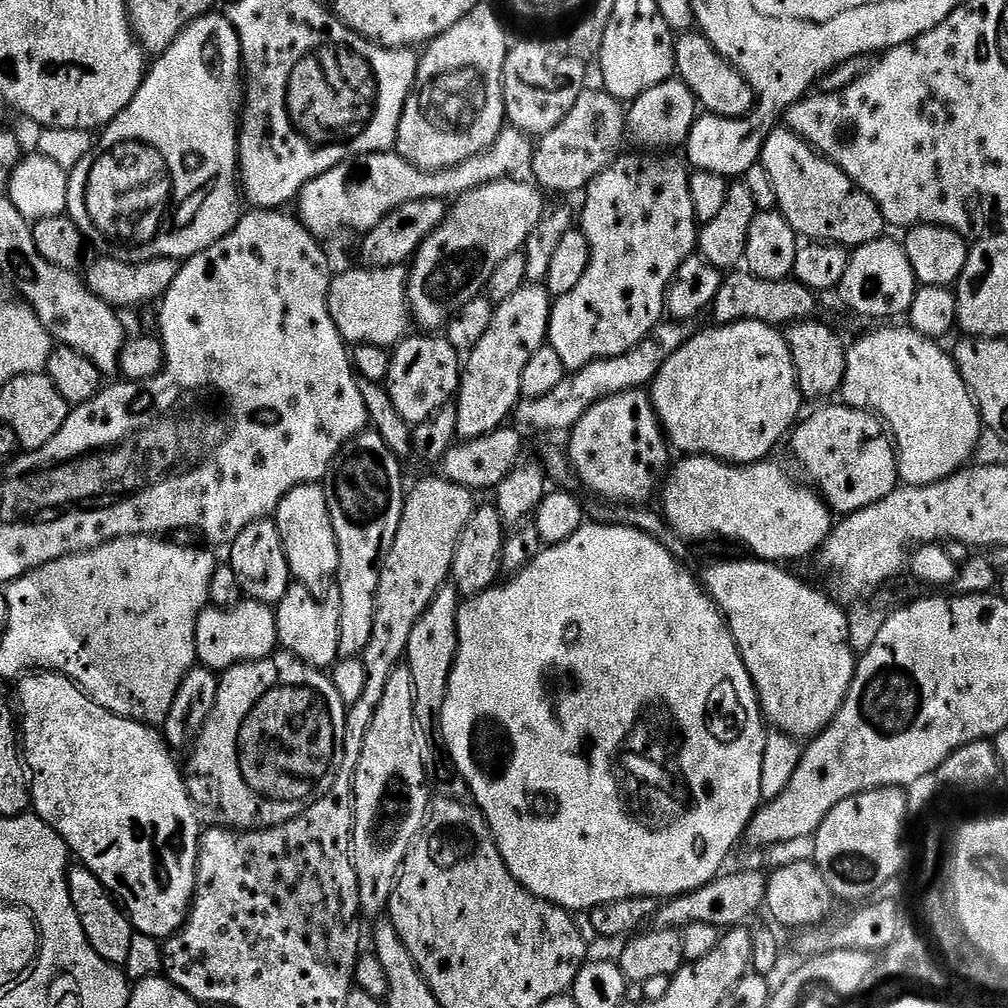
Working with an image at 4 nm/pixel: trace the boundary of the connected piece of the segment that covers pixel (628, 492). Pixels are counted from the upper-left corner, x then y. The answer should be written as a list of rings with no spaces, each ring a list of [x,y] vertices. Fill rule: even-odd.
[[[638,388],[602,398],[602,402],[590,406],[568,438],[566,455],[575,479],[596,495],[593,497],[616,506],[647,505],[670,468],[668,437],[656,417],[651,395]]]

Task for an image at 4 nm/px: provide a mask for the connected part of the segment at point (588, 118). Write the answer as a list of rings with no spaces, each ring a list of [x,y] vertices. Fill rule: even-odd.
[[[585,90],[578,102],[570,106],[570,114],[542,137],[539,137],[532,153],[530,165],[531,179],[545,193],[583,193],[592,179],[606,170],[622,155],[625,131],[626,108],[621,101],[614,99],[609,92]]]

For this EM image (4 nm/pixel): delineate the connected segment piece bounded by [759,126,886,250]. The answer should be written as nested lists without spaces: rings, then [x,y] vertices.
[[[777,126],[766,138],[759,163],[774,182],[776,208],[801,237],[855,250],[885,235],[880,207],[839,166],[786,126]]]

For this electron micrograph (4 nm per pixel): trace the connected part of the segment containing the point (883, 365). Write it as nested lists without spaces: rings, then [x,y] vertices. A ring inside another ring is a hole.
[[[888,326],[877,327],[880,328],[877,332],[872,332],[869,336],[862,337],[853,348],[851,345],[847,349],[846,374],[844,375],[844,385],[840,388],[839,395],[847,407],[871,410],[886,425],[887,431],[894,441],[894,447],[896,449],[896,471],[901,485],[913,488],[914,486],[933,484],[939,480],[946,479],[948,476],[953,476],[955,472],[959,472],[961,468],[965,467],[973,459],[971,456],[975,454],[976,447],[980,444],[980,432],[982,433],[980,412],[976,409],[976,402],[968,392],[968,387],[962,378],[962,374],[956,369],[955,360],[952,359],[947,351],[943,352],[940,349],[941,345],[937,341],[918,334],[910,326],[903,326],[904,328],[884,327]]]

